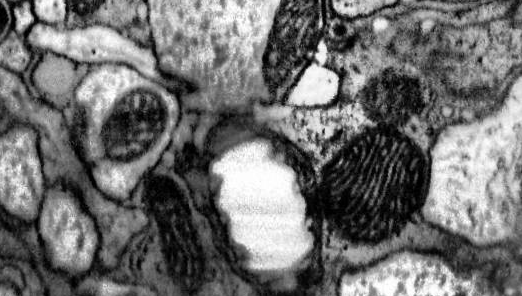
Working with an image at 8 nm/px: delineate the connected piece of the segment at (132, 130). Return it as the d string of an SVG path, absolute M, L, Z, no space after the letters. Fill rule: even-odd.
M101 63L95 69L91 69L85 79L75 89L75 103L85 109L85 137L81 139L81 153L91 163L93 183L95 187L105 193L109 199L123 201L131 197L133 189L137 187L139 179L147 175L157 161L161 159L161 153L169 147L173 129L179 121L179 97L171 93L167 87L143 77L137 73L137 69L125 65L125 63Z

